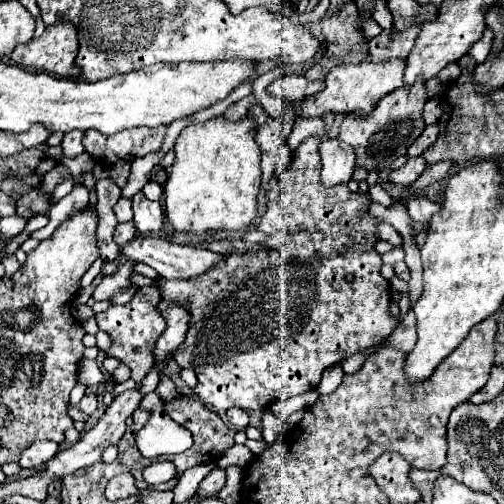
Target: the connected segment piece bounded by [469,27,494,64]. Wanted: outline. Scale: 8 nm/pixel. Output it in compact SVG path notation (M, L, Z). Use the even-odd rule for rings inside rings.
M487 27L482 38L479 39L469 51L469 54L475 58L475 61L478 64L483 63L487 59L492 48L493 39L494 33L489 27Z

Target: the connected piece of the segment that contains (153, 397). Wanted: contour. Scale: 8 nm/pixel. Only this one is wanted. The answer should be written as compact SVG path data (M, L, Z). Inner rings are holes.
M155 392L147 394L147 396L143 398L143 402L139 404L139 408L149 410L149 412L151 412L151 416L159 416L159 396L157 396Z

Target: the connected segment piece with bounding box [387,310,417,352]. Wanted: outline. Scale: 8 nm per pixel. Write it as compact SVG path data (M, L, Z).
M409 310L407 318L403 318L403 322L397 326L397 330L391 334L391 342L387 344L389 348L397 348L403 352L411 352L415 346L415 338L417 338L417 318L415 314Z

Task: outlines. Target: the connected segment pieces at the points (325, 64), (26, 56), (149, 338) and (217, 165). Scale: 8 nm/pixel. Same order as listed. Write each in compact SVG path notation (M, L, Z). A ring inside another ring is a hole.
M347 2L343 4L341 10L321 18L321 28L327 48L323 58L305 72L309 80L323 80L333 66L345 62L363 62L369 58L367 40L355 28L357 20L359 18L355 2Z
M71 22L47 26L45 32L27 42L15 46L11 58L21 66L39 68L63 78L79 78L81 70L75 66L79 40Z
M141 286L137 288L137 294L129 304L123 304L123 306L111 304L105 312L95 314L99 328L107 332L111 338L111 348L105 352L105 356L117 358L121 364L129 366L131 378L135 382L141 382L149 372L149 368L155 364L155 354L153 354L155 342L159 334L163 334L163 330L167 328L167 324L163 322L163 316L157 310L159 302L161 302L161 294L157 286Z
M223 116L211 118L201 124L189 124L181 130L175 140L175 162L169 170L169 178L165 184L165 204L169 222L175 230L203 234L207 230L249 230L257 216L257 194L261 186L261 150L255 142L255 122L251 118L243 118L231 122Z

